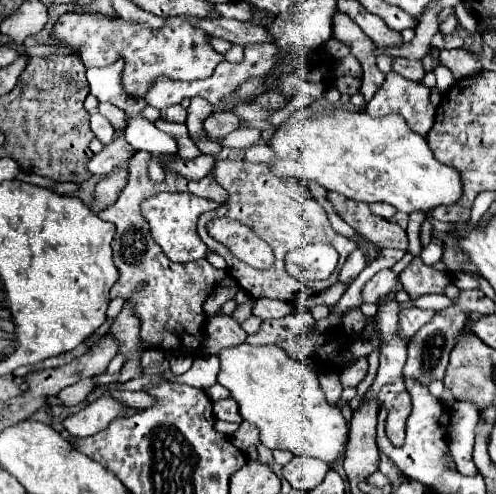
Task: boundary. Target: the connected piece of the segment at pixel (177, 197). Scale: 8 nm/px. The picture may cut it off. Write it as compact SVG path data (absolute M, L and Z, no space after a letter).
M157 193L143 201L143 217L151 225L151 235L159 243L161 251L173 261L173 263L189 263L207 257L209 249L197 235L197 219L201 213L217 209L219 203L195 197L193 193Z

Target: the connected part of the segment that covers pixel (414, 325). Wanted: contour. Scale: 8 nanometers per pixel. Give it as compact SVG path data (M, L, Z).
M417 307L403 309L401 315L399 315L401 335L405 339L411 339L421 329L421 325L425 325L433 319L433 315L435 315L435 311L431 311L431 309L417 309Z

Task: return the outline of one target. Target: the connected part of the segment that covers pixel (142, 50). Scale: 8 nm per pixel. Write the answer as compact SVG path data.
M67 13L61 15L59 23L53 29L53 35L69 47L77 49L87 67L105 67L121 57L125 61L123 89L131 95L143 97L151 83L161 75L177 81L207 79L225 59L209 45L207 35L185 17L169 17L165 21L167 25L163 29L151 31L139 23L131 23L125 19L105 19L91 13Z

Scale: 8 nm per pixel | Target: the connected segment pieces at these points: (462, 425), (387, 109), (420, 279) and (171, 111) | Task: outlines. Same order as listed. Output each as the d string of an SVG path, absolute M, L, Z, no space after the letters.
M455 401L451 405L451 425L449 425L449 449L451 457L461 475L475 475L477 467L473 463L473 429L479 419L479 409L469 401Z
M391 71L385 77L385 83L375 93L375 97L367 105L367 113L371 117L385 115L401 115L411 125L411 129L419 135L427 135L433 127L435 107L429 101L431 91L419 83L413 83L399 73Z
M415 257L399 275L403 289L409 293L411 299L429 293L443 293L445 287L451 283L451 277L445 271L435 271L433 267L425 265L419 257Z
M173 105L173 107L167 107L165 111L161 111L161 117L167 121L185 123L185 109L181 105Z

